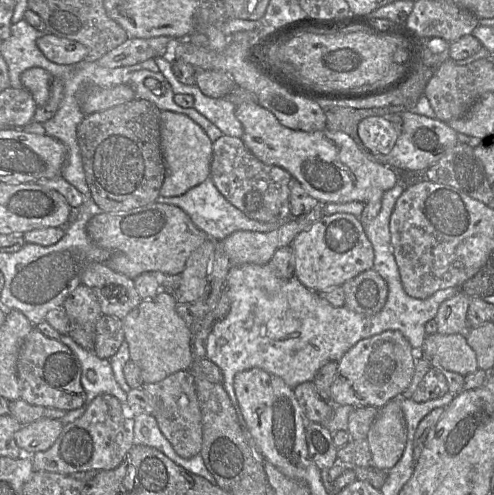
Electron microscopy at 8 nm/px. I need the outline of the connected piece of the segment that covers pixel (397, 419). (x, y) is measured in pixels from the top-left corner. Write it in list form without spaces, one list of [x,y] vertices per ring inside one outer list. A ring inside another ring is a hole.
[[[396,399],[379,409],[366,439],[372,455],[372,467],[389,470],[397,464],[405,450],[407,428],[403,411]]]

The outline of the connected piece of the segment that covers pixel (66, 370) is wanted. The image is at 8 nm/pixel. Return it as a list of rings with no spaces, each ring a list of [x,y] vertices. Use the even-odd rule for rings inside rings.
[[[37,327],[23,340],[16,363],[21,399],[29,404],[71,411],[82,407],[86,393],[81,383],[81,364],[76,354],[59,339],[51,339]]]

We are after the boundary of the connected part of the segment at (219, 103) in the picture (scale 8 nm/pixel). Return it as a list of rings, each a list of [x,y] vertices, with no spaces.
[[[165,57],[155,58],[156,64],[159,67],[160,73],[170,83],[174,94],[187,94],[194,98],[193,108],[196,109],[201,115],[206,117],[213,123],[224,135],[241,138],[243,135],[243,127],[235,115],[235,104],[232,103],[227,97],[211,98],[204,95],[197,85],[184,85],[174,75],[172,70],[172,63]]]

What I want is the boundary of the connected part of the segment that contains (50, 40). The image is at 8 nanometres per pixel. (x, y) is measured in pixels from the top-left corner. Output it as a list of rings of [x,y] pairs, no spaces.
[[[53,34],[42,35],[36,40],[36,44],[49,61],[61,65],[82,62],[88,53],[83,44]]]

